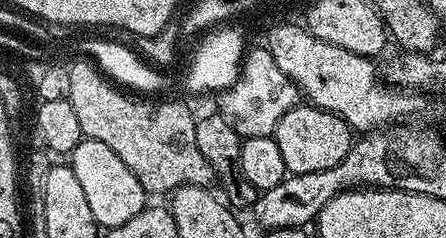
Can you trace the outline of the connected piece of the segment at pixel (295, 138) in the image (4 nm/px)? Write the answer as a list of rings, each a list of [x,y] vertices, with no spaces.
[[[299,105],[288,109],[288,113],[280,117],[280,121],[274,126],[273,137],[276,145],[280,145],[280,154],[284,156],[287,172],[291,175],[299,175],[300,173],[316,173],[316,169],[332,169],[332,165],[340,165],[340,161],[344,161],[350,146],[354,144],[356,135],[336,113],[313,105]]]

